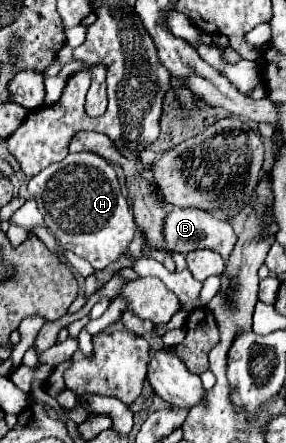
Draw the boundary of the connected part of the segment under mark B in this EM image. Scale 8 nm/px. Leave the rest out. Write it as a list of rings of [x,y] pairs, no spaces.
[[[171,207],[165,217],[163,233],[165,233],[169,251],[189,253],[195,249],[213,249],[213,251],[221,253],[225,259],[231,255],[235,241],[237,241],[237,235],[227,221],[221,221],[221,219],[213,217],[209,211],[203,211],[197,207]]]

